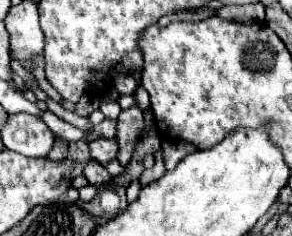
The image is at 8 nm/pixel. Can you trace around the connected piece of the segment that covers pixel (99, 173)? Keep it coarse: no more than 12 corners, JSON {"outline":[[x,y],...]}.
{"outline":[[90,161],[84,175],[94,187],[112,181],[106,167]]}

